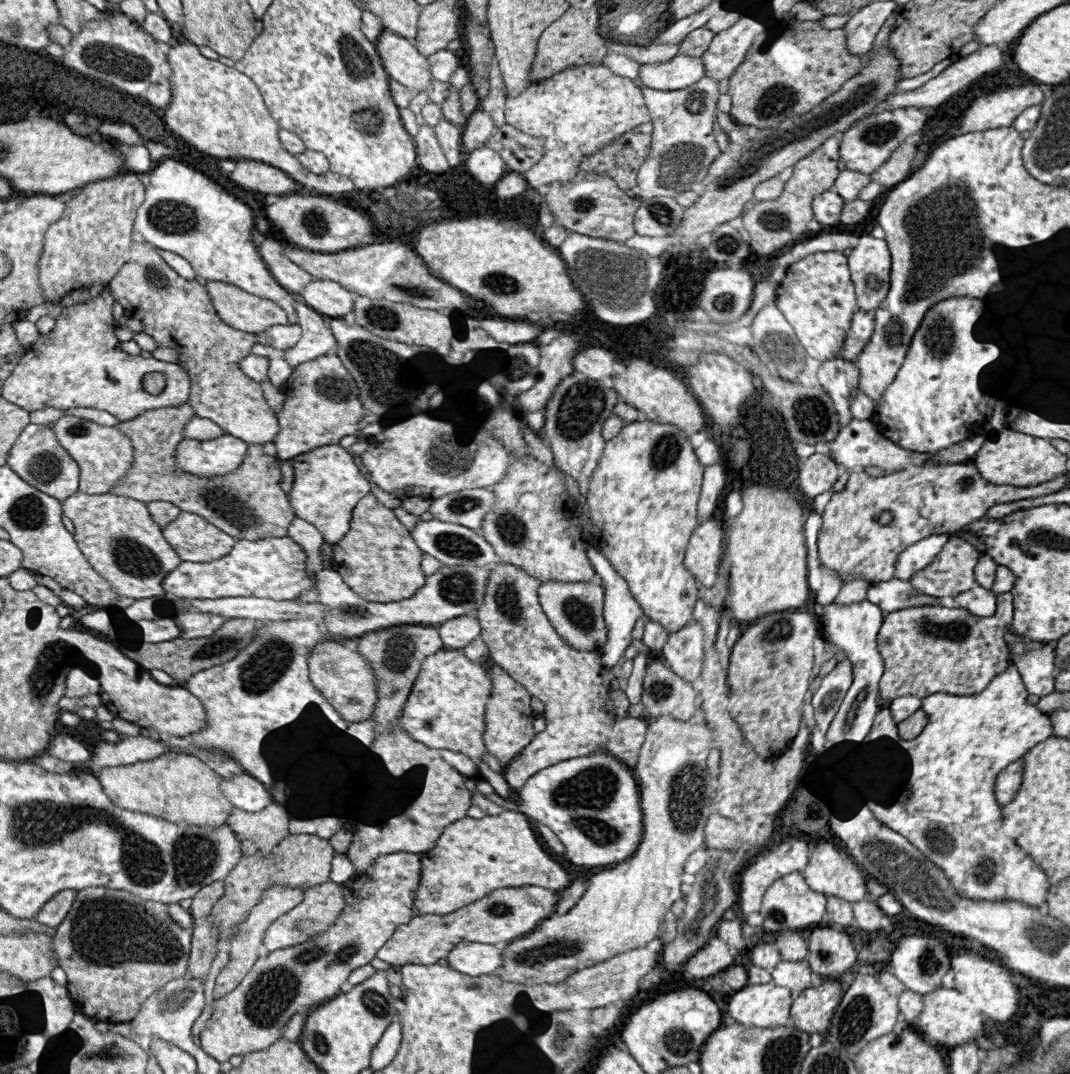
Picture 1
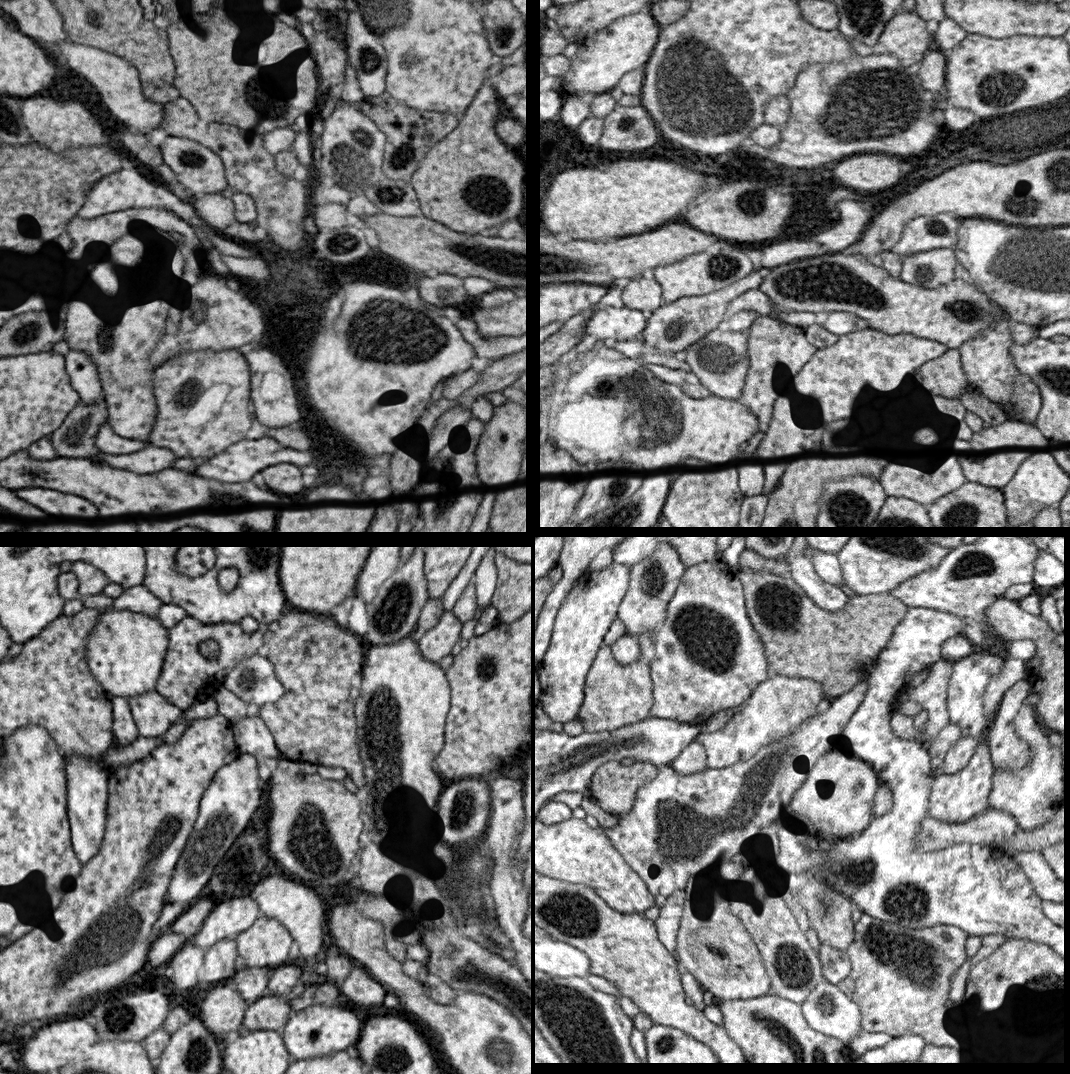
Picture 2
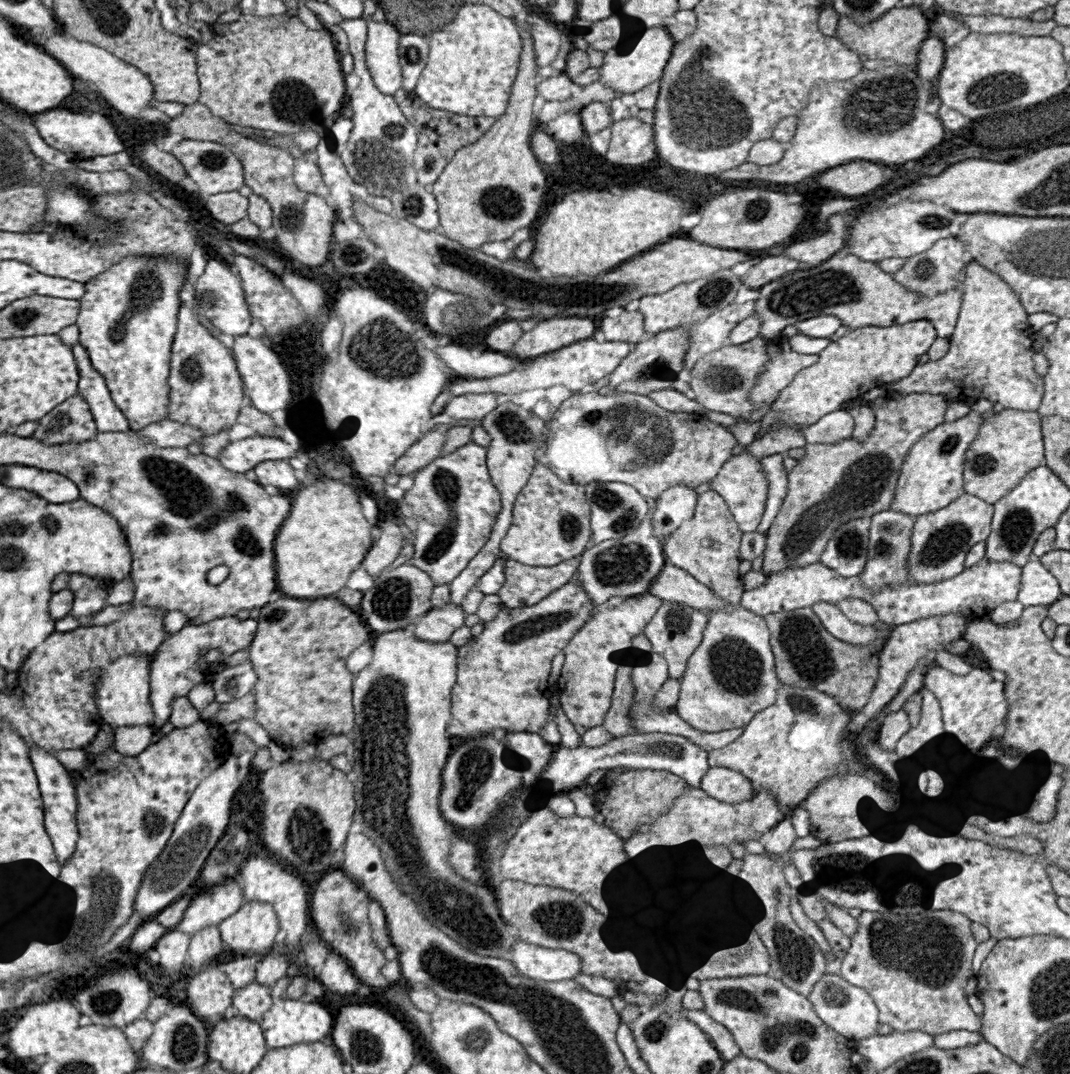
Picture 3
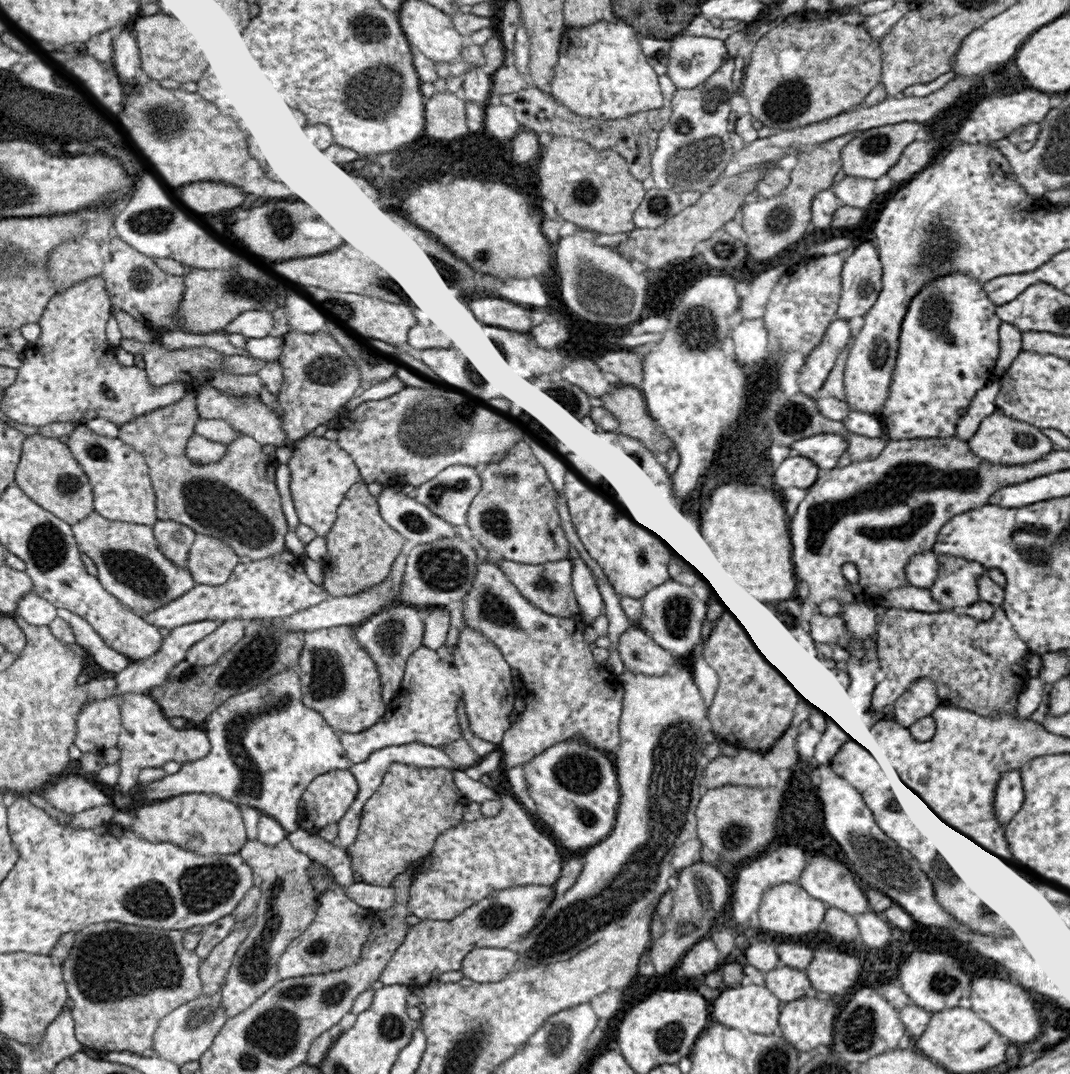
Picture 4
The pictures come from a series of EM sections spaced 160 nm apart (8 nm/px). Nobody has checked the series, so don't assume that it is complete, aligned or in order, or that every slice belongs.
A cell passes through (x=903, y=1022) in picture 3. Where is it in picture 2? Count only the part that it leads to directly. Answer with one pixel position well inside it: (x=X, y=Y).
(x=902, y=983)

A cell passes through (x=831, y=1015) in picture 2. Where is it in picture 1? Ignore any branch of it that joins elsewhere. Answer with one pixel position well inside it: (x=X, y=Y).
(x=171, y=1013)

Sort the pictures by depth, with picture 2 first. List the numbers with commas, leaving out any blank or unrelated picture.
2, 3, 4, 1

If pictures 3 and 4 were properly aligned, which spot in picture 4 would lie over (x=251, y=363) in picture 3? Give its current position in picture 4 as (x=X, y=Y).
(x=827, y=359)

